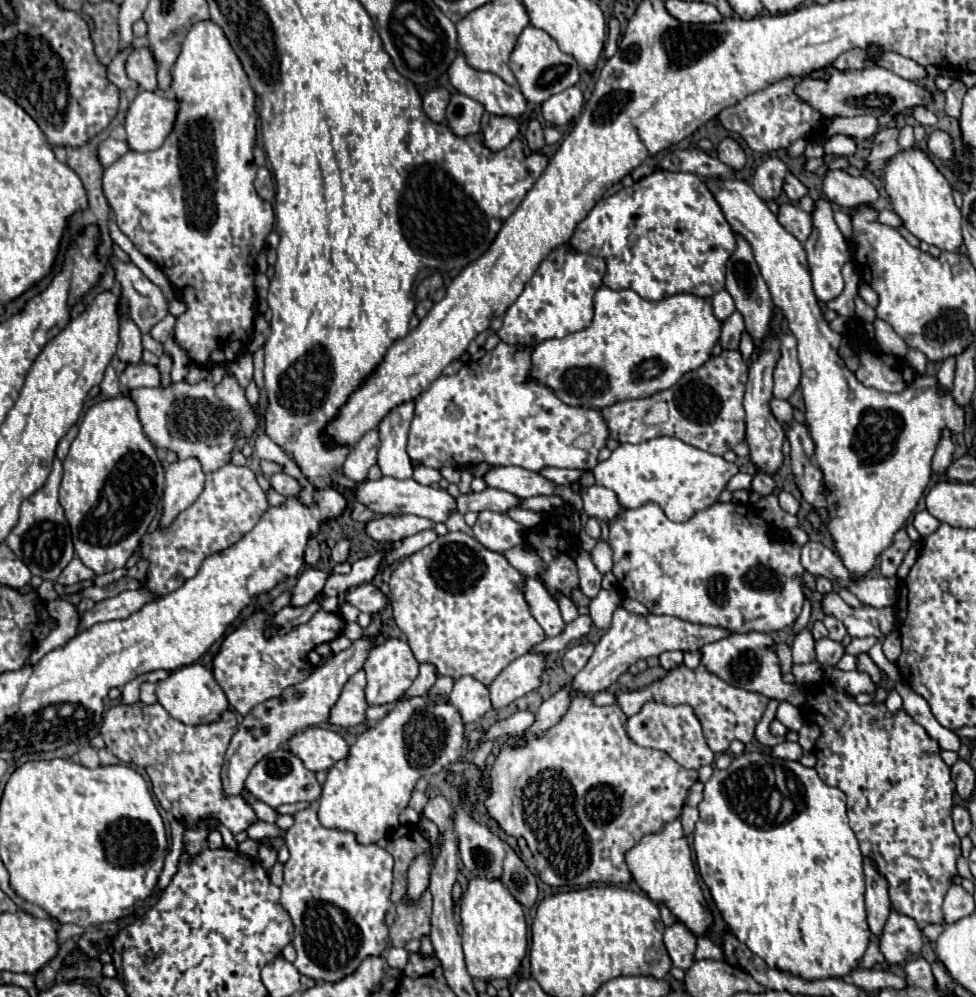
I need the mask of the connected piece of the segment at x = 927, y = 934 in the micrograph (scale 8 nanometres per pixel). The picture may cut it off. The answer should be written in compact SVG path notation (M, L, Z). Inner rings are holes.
M929 924L922 931L922 939L924 943L930 943L933 938L938 938L940 934L943 932L945 926L940 924Z

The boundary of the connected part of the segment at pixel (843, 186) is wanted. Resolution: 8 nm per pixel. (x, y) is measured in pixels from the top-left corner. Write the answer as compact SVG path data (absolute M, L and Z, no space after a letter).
M828 170L822 182L822 190L830 202L844 210L852 210L862 202L874 204L878 200L878 190L868 178L854 178L846 170Z

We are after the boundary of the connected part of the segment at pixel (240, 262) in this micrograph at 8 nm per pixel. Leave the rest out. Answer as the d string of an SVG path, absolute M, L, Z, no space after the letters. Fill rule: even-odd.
M200 20L196 22L186 38L182 40L182 48L180 48L180 54L172 66L172 84L170 84L176 100L180 102L180 110L178 110L178 118L176 118L176 124L174 124L174 130L172 134L166 138L166 142L158 148L158 150L152 150L152 152L128 152L124 154L122 158L118 158L112 166L108 166L104 170L104 196L114 212L114 218L116 218L116 224L118 228L132 240L132 244L148 258L152 260L164 274L166 278L172 282L174 290L178 292L178 296L188 304L188 310L178 316L176 320L176 326L174 326L174 336L178 340L178 344L190 354L190 358L204 366L204 368L210 368L214 364L230 364L236 354L240 354L246 344L248 344L248 338L250 334L254 332L254 318L256 318L256 310L254 310L254 304L256 304L256 292L254 292L254 268L256 268L256 256L258 252L264 248L266 244L266 236L272 232L272 226L274 226L274 210L272 210L272 204L262 200L256 190L254 190L254 178L256 178L256 170L258 166L254 164L254 156L252 156L252 148L254 148L254 140L256 140L256 110L254 110L254 100L256 100L256 94L252 92L250 84L248 84L248 76L238 60L238 56L234 54L232 46L228 44L222 28L218 24L214 24L212 20Z

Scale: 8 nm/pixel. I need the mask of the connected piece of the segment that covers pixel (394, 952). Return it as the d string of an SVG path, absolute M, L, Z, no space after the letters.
M391 947L386 949L384 957L390 967L403 970L408 962L409 952L405 948Z

